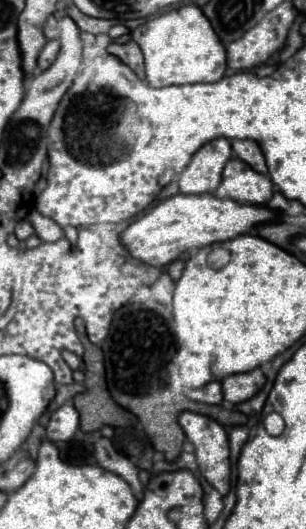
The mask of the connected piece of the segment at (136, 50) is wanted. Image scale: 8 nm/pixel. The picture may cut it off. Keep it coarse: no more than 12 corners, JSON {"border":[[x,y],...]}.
{"border":[[111,42],[105,52],[125,62],[145,80],[145,62],[137,42]]}

